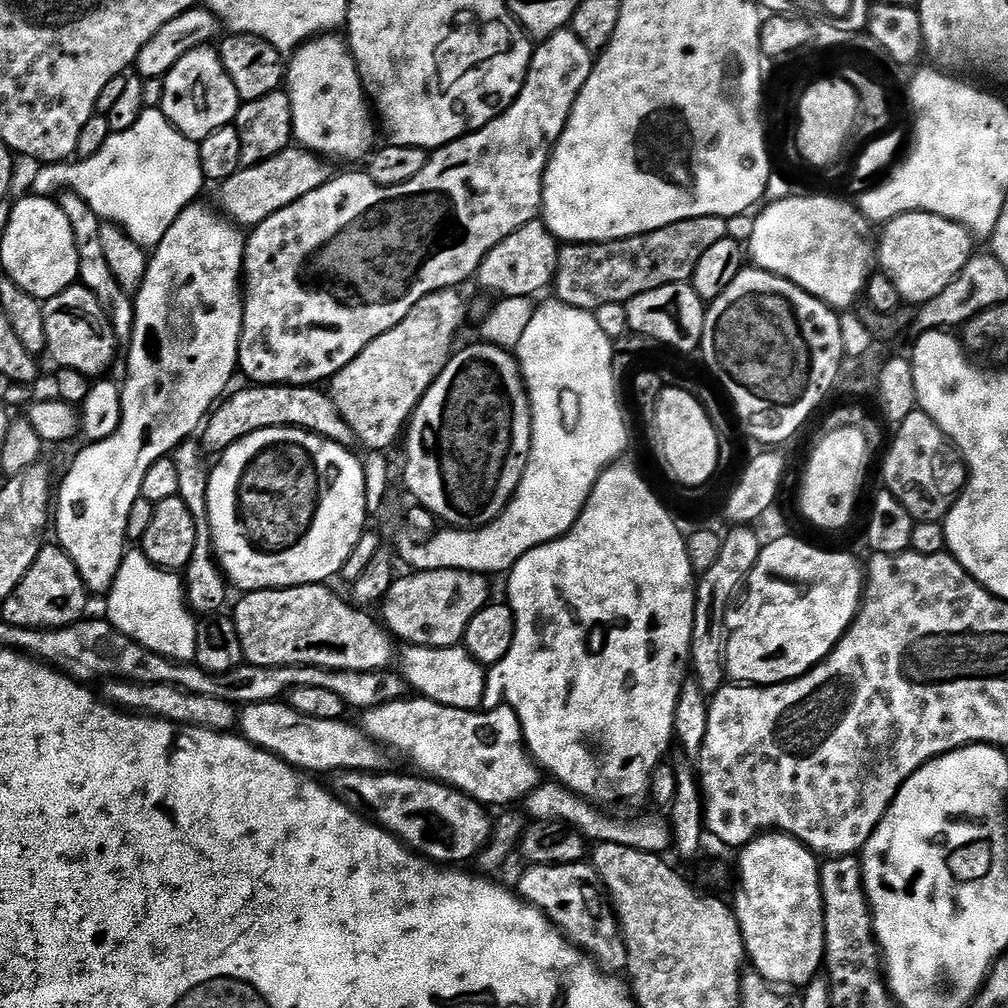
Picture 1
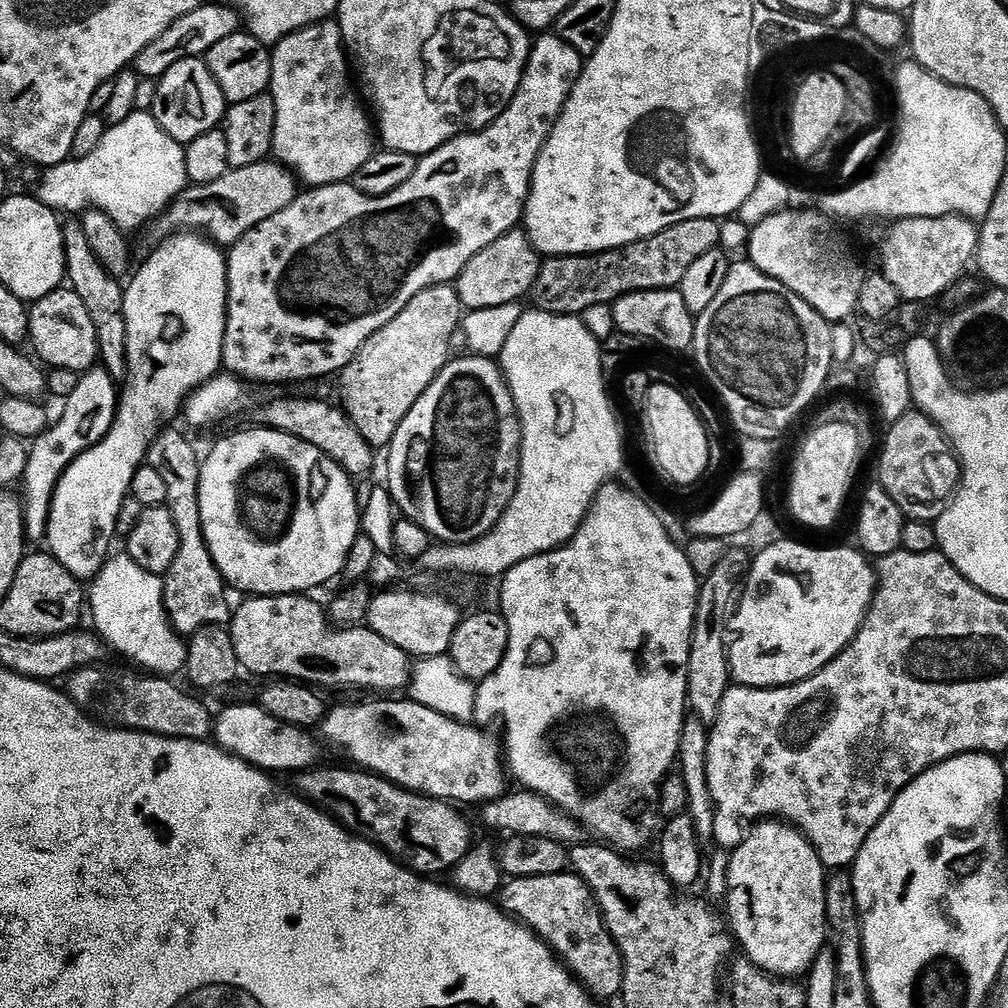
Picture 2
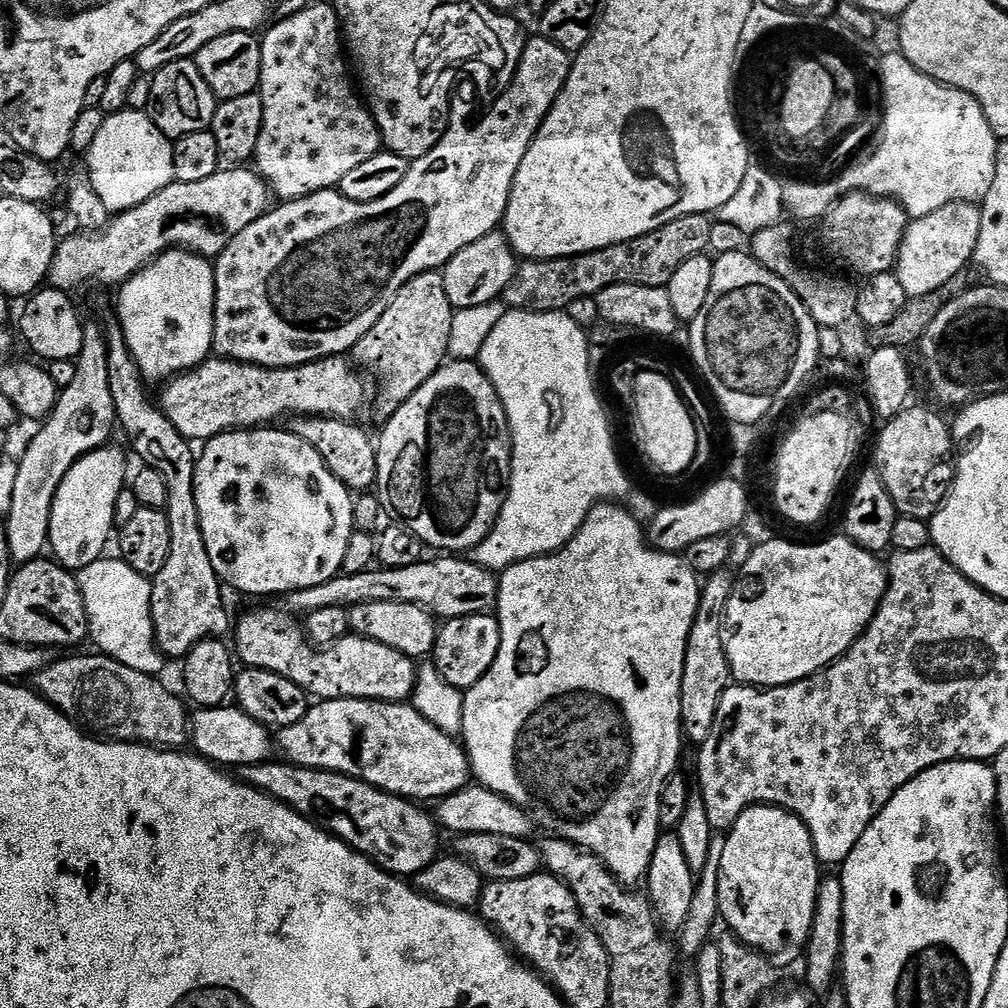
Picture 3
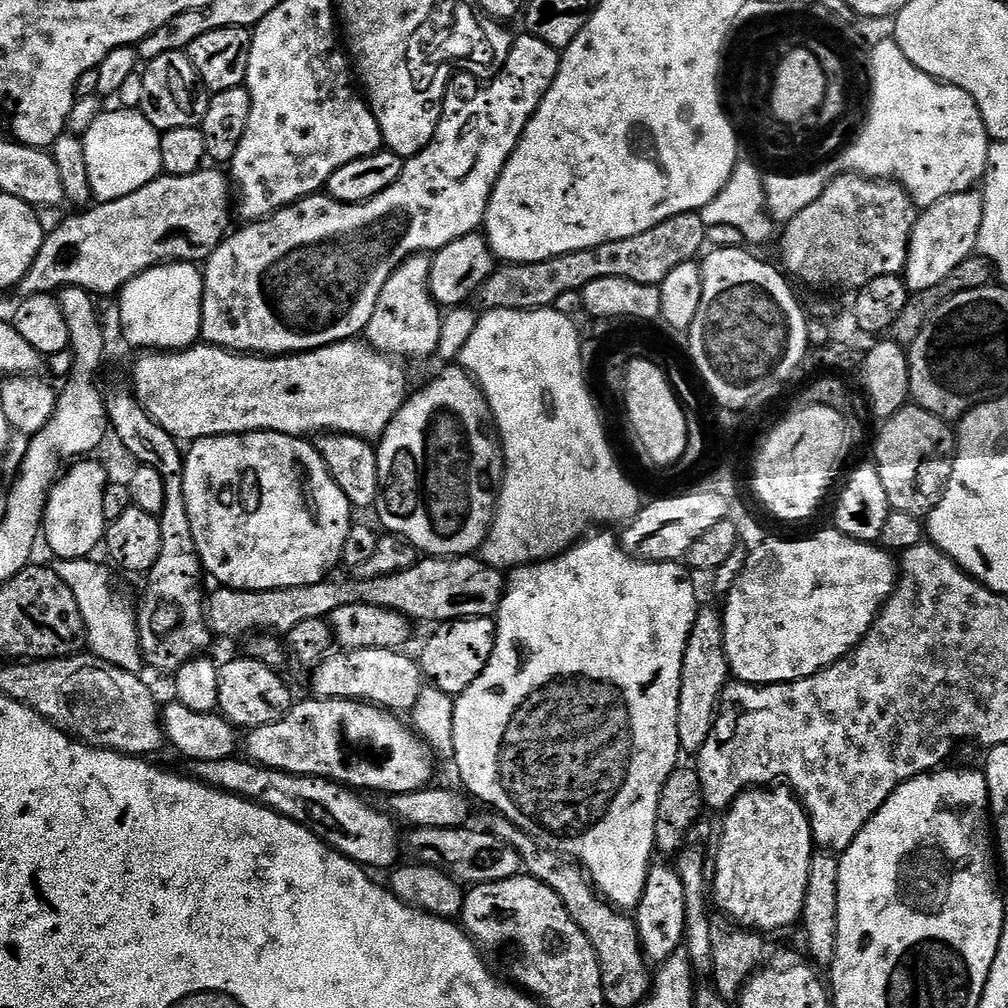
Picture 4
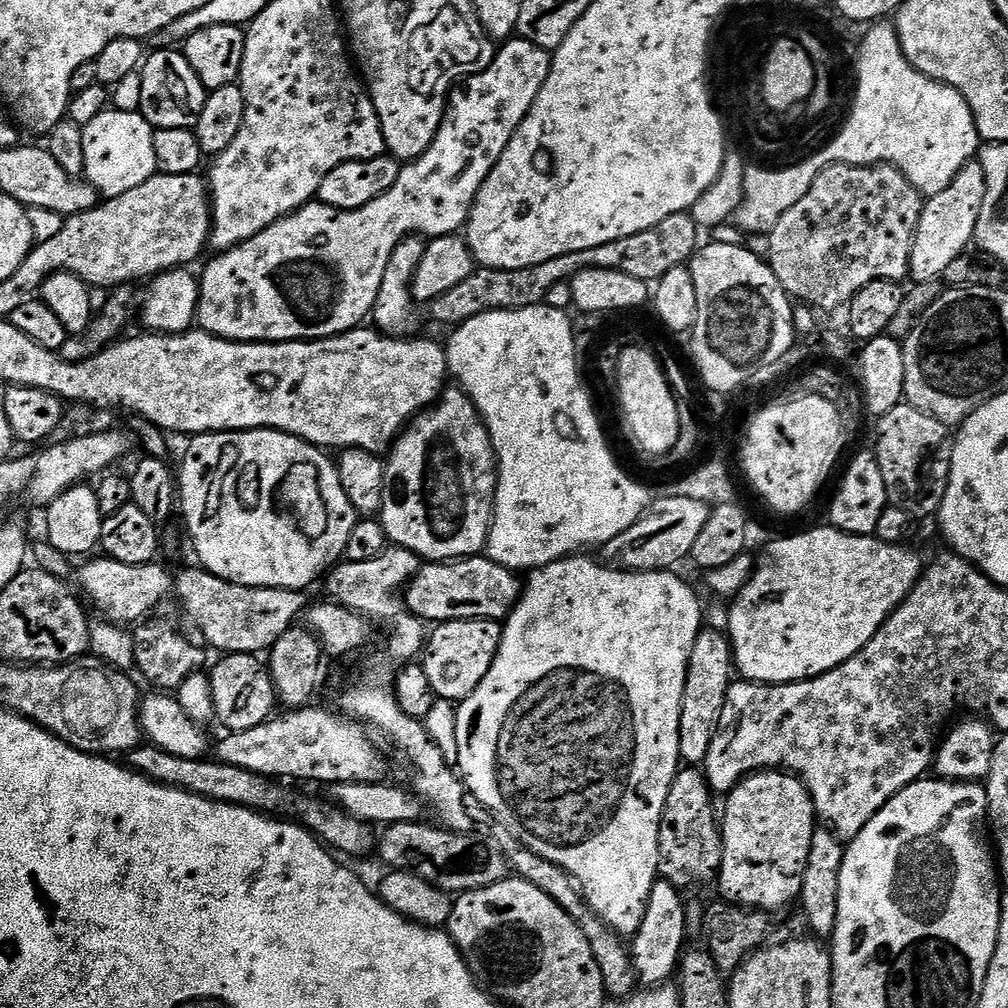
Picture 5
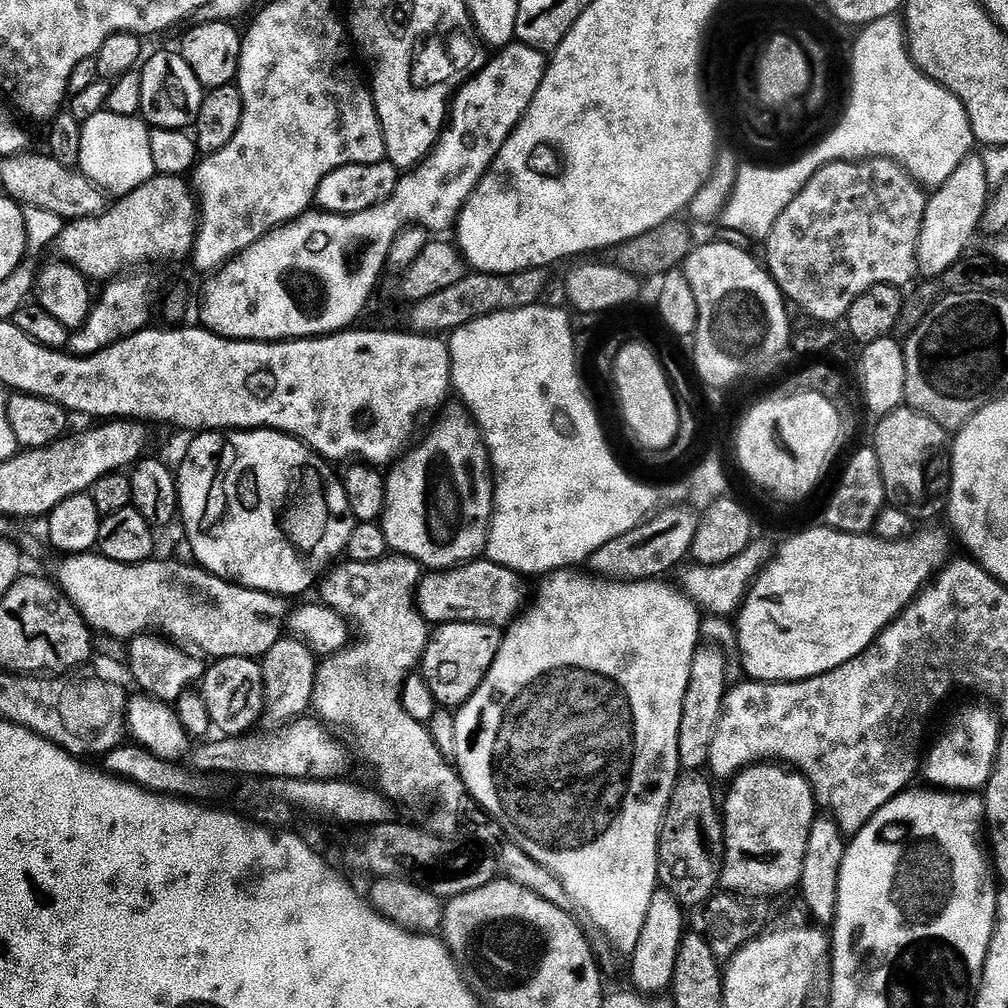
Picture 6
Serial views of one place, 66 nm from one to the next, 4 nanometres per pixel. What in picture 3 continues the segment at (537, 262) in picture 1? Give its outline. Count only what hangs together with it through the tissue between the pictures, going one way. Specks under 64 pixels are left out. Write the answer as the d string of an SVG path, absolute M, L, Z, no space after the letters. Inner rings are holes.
M497 230L486 234L486 238L478 238L478 242L470 242L470 246L458 250L454 258L442 269L443 285L446 298L453 309L474 306L486 306L503 297L506 286L516 277L518 257L508 245L508 239L503 231Z

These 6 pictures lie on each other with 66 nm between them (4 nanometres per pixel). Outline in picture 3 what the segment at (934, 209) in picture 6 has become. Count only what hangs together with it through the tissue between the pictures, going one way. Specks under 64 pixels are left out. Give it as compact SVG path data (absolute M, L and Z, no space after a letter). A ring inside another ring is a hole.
M950 202L942 210L934 210L934 214L915 217L904 231L894 269L906 296L930 294L938 286L946 286L954 274L965 271L976 255L981 226L979 207L966 202Z

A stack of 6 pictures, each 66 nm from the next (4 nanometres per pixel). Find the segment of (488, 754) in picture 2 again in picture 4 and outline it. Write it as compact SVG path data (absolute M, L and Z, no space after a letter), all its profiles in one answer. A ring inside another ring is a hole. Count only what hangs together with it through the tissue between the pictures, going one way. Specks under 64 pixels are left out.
M311 698L293 703L289 713L281 721L261 728L251 729L248 736L247 759L274 770L289 772L295 776L321 776L323 780L335 780L353 790L373 788L383 794L417 792L433 783L437 757L427 741L423 740L399 715L388 709L360 700L326 700Z

